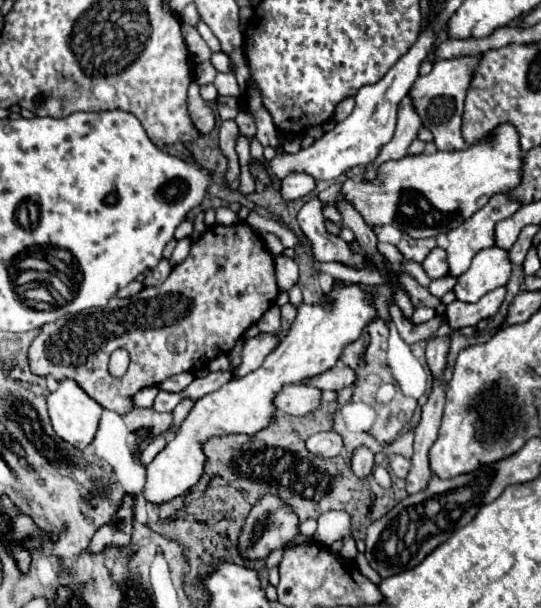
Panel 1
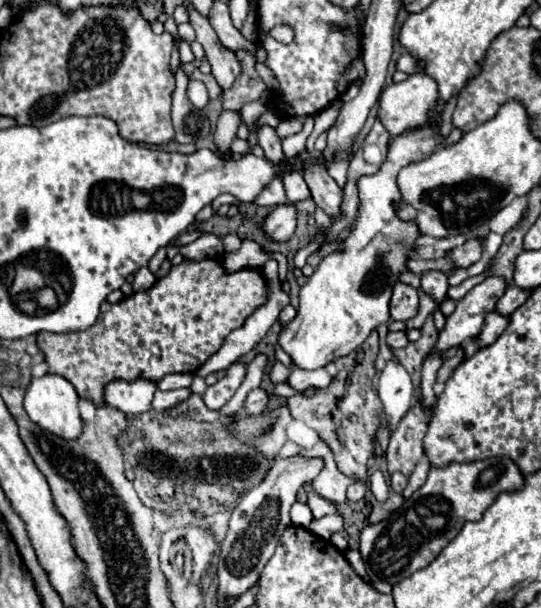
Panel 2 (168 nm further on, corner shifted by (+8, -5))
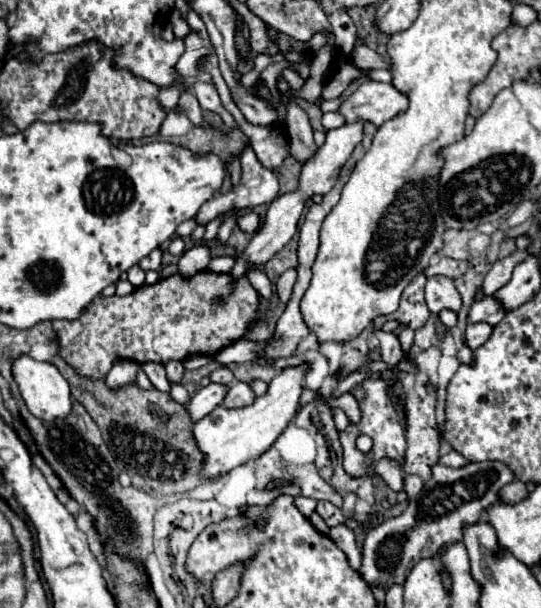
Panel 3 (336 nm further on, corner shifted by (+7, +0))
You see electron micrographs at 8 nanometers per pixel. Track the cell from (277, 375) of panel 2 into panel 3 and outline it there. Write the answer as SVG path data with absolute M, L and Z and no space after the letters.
M241 338L241 340L233 342L233 346L227 346L225 350L219 350L213 356L213 360L219 362L219 364L223 364L223 366L229 366L233 362L253 362L257 354L259 356L265 356L263 346L257 344L257 342L251 342L251 340Z

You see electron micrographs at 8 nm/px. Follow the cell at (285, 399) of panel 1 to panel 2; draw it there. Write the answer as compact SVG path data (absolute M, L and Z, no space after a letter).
M262 387L250 391L246 397L246 405L244 405L246 413L248 415L260 415L262 411L266 411L268 401L270 401L270 393L266 393Z

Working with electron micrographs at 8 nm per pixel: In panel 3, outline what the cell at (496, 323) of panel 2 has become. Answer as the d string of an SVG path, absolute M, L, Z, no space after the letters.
M479 322L479 324L469 324L467 330L465 330L465 336L467 336L465 344L467 344L471 350L477 350L479 346L483 346L483 344L489 340L491 332L493 332L493 328L491 328L489 324L483 324L483 322Z

